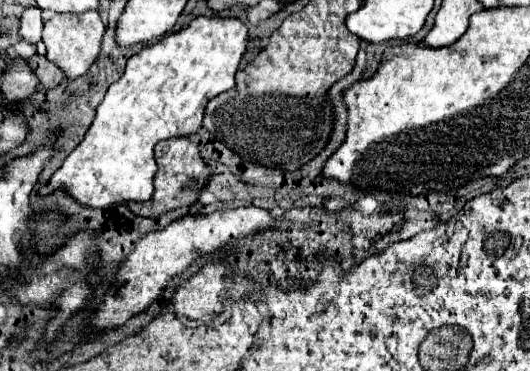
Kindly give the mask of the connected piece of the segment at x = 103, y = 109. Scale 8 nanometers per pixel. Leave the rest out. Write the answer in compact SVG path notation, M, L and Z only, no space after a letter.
M198 16L184 30L166 36L154 46L144 48L140 54L134 54L128 60L122 78L108 88L102 104L96 110L94 124L86 132L84 140L52 174L48 186L40 188L40 194L48 194L56 188L66 188L80 204L86 204L90 208L112 206L114 202L122 200L148 200L154 192L154 146L166 138L188 136L198 132L198 128L202 126L202 116L208 100L236 86L234 74L246 52L246 44L248 26L240 18Z

